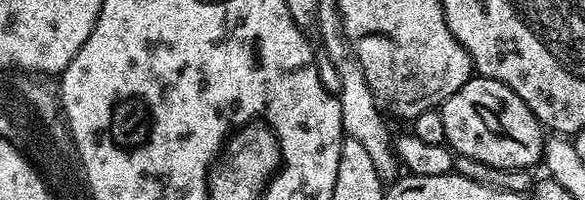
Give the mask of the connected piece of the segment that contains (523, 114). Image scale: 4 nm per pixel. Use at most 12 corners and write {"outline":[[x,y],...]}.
{"outline":[[473,76],[441,107],[446,145],[498,170],[543,160],[545,128]]}

